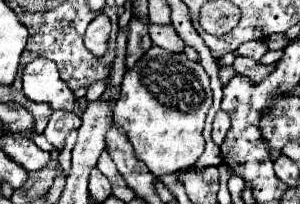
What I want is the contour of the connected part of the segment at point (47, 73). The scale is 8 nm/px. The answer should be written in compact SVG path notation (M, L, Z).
M36 58L23 70L23 92L33 102L47 102L53 110L73 110L75 92L63 84L56 64Z

